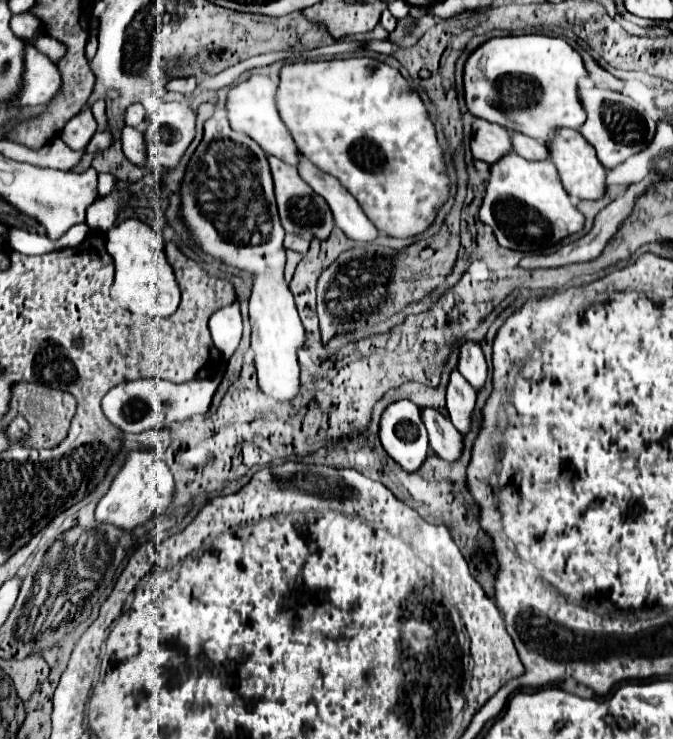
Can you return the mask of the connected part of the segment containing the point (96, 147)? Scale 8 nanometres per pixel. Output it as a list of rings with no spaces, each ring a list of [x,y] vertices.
[[[98,129],[98,131],[94,133],[94,137],[90,139],[90,145],[86,145],[86,151],[94,153],[94,151],[100,151],[100,149],[106,149],[108,145],[110,145],[110,133]]]

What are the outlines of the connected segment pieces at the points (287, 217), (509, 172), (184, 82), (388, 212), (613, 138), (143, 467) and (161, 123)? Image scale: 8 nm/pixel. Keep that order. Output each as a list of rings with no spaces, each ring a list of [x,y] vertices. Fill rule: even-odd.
[[[268,157],[270,163],[270,173],[274,179],[274,193],[276,193],[276,203],[278,203],[278,213],[280,213],[280,221],[286,233],[294,233],[294,235],[302,235],[304,239],[310,241],[310,237],[318,237],[318,239],[326,239],[326,235],[330,235],[332,227],[334,227],[334,219],[330,213],[330,207],[326,205],[326,201],[314,193],[310,189],[310,185],[306,181],[302,181],[302,177],[298,177],[298,171],[284,163],[278,157]]]
[[[508,151],[490,165],[478,217],[492,227],[502,247],[530,253],[546,253],[554,243],[560,243],[566,235],[578,233],[584,227],[584,215],[570,203],[554,165],[548,159],[528,161],[514,151]]]
[[[180,77],[180,79],[170,79],[168,81],[168,91],[180,91],[180,93],[190,93],[196,87],[196,77]]]
[[[368,57],[286,63],[280,69],[276,107],[298,149],[322,171],[334,175],[354,195],[380,233],[412,237],[434,221],[436,209],[448,197],[442,149],[420,95],[406,87],[406,79],[398,69]]]
[[[578,89],[578,97],[582,101],[582,107],[586,111],[586,121],[580,127],[580,133],[586,137],[586,141],[596,149],[598,161],[612,169],[618,163],[626,161],[630,155],[642,151],[648,147],[648,141],[652,141],[652,133],[656,127],[656,121],[630,97],[610,91],[610,89]]]
[[[152,449],[128,451],[122,467],[110,483],[108,493],[96,505],[96,519],[100,523],[112,523],[122,529],[134,529],[136,525],[146,523],[156,515],[166,515],[172,491],[174,477],[160,455],[156,455]]]
[[[164,103],[158,111],[148,115],[148,129],[144,131],[146,161],[150,167],[176,167],[180,155],[194,139],[194,111],[182,103]]]

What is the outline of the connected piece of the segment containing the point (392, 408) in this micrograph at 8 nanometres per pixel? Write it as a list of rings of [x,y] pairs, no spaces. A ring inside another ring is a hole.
[[[408,399],[394,401],[384,409],[378,437],[384,451],[406,471],[418,469],[426,459],[428,433],[422,425],[420,407]]]

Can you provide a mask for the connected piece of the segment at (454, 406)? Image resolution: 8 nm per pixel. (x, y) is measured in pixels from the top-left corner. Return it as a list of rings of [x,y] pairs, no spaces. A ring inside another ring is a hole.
[[[458,369],[450,373],[448,387],[446,387],[446,407],[450,413],[450,421],[460,433],[466,433],[470,429],[470,415],[474,409],[476,391],[474,387],[462,377]]]

